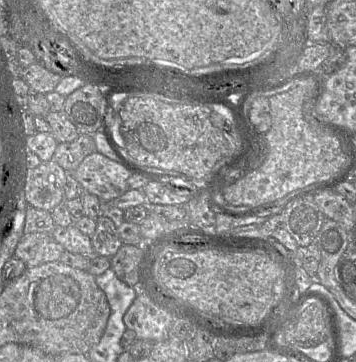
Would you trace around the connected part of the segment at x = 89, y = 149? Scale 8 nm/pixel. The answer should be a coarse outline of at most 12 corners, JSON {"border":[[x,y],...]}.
{"border":[[93,135],[58,143],[52,160],[73,172],[94,152]]}

